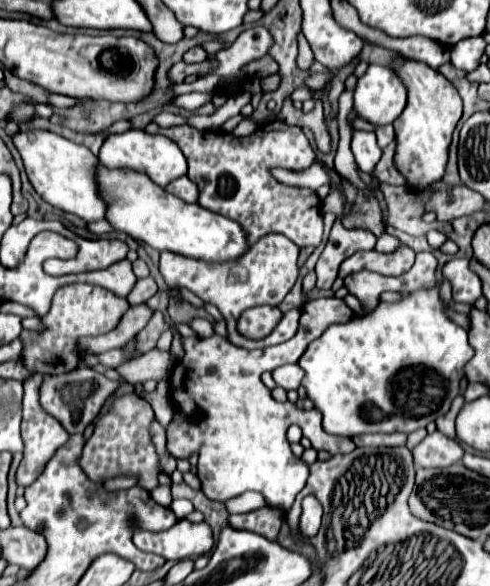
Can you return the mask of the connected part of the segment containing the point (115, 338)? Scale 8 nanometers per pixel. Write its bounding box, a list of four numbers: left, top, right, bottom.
[79,305,153,353]

